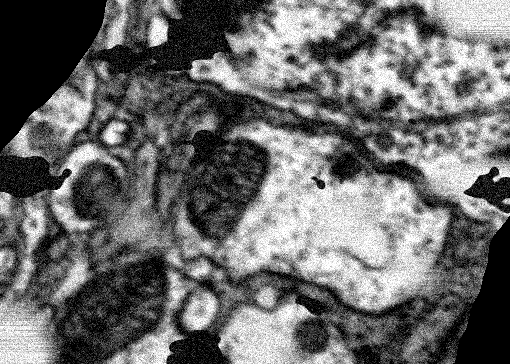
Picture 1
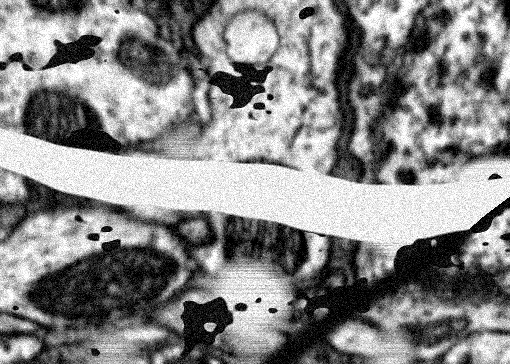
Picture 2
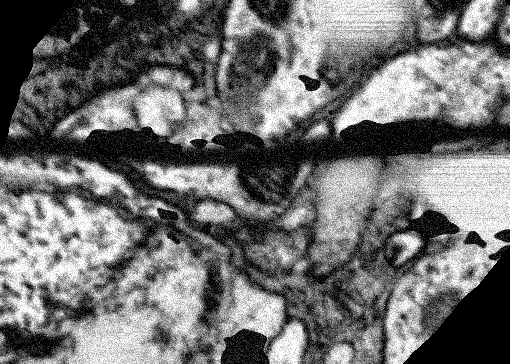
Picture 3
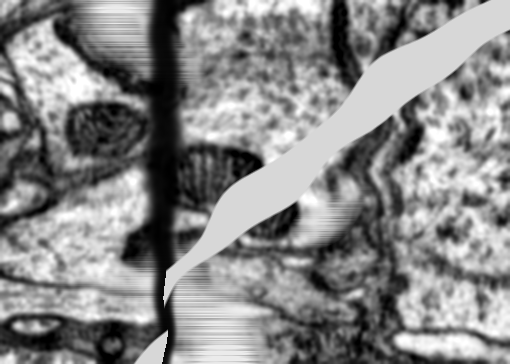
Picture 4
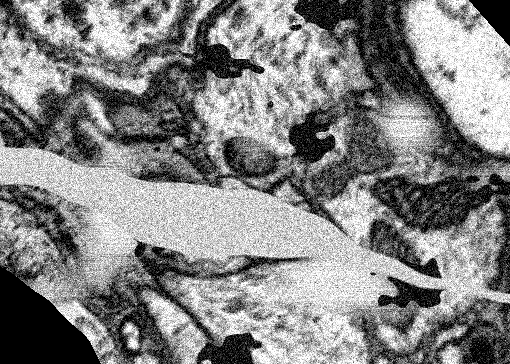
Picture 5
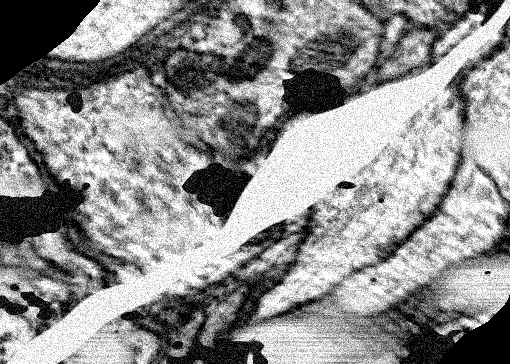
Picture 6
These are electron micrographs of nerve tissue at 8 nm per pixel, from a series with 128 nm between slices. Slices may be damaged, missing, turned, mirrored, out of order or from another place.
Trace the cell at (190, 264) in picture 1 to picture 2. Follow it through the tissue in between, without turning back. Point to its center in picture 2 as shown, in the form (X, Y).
(192, 231)

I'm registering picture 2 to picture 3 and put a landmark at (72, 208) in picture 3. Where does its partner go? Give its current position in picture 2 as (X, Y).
(430, 65)

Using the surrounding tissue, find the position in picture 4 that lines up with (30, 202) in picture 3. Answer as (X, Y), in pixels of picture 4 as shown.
(410, 16)

